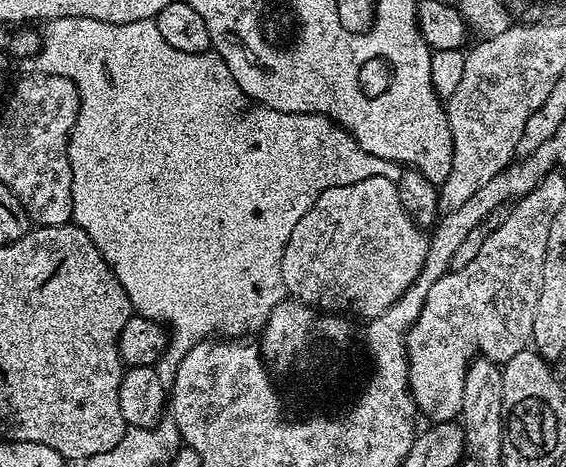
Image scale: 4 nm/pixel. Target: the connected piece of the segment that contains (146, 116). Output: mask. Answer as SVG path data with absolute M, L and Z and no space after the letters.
M53 18L45 26L48 27L43 27L40 50L34 55L35 69L42 74L66 76L80 93L78 120L68 141L72 169L72 222L81 226L86 236L94 240L98 252L102 252L118 284L122 284L133 311L139 317L159 322L170 331L168 348L158 363L158 371L165 384L171 384L178 364L186 356L186 352L190 352L190 348L194 348L199 342L213 336L236 340L241 336L251 335L248 334L251 330L263 329L270 312L286 298L282 282L282 254L287 240L290 239L295 224L310 211L311 205L322 192L328 188L337 188L338 185L354 184L366 177L382 176L396 183L400 178L401 163L393 162L391 158L367 154L351 134L336 125L333 119L323 118L321 114L283 114L253 102L242 92L219 54L191 54L170 48L170 44L162 40L162 32L158 32L155 21L114 24L93 18Z

